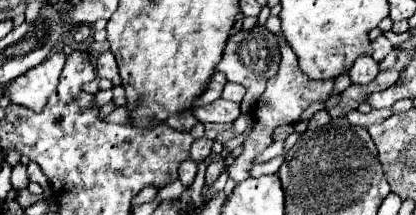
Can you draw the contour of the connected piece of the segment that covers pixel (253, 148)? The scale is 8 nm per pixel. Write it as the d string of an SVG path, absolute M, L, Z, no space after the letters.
M280 42L280 50L282 50L282 62L280 62L280 70L274 78L268 80L268 86L264 90L264 94L258 100L258 106L254 110L254 118L256 118L256 126L254 132L248 136L248 140L244 142L244 152L236 158L236 162L228 168L228 174L236 180L242 182L248 178L248 172L252 168L252 160L258 158L270 144L272 144L272 132L278 126L284 124L292 124L294 120L300 118L300 114L316 100L326 100L332 92L334 80L310 80L306 78L306 74L300 70L296 54L292 52L292 48L286 42Z

